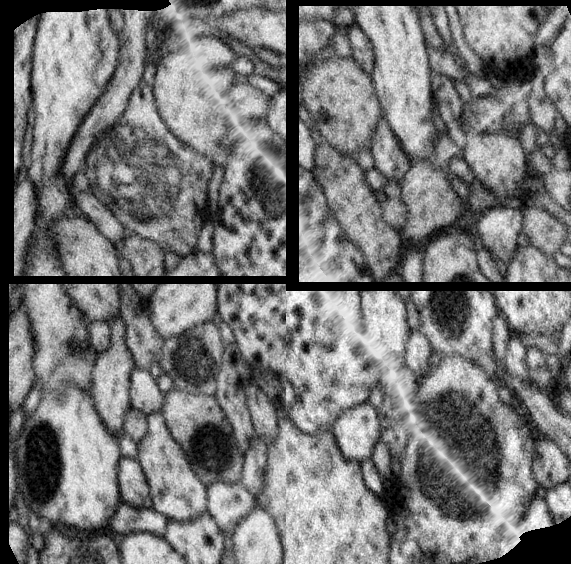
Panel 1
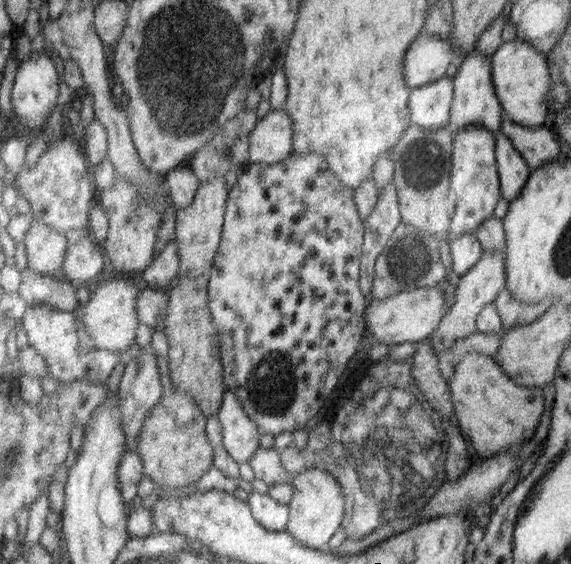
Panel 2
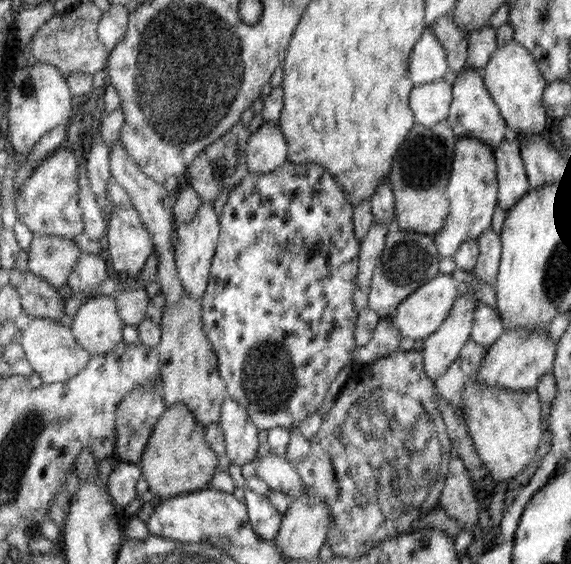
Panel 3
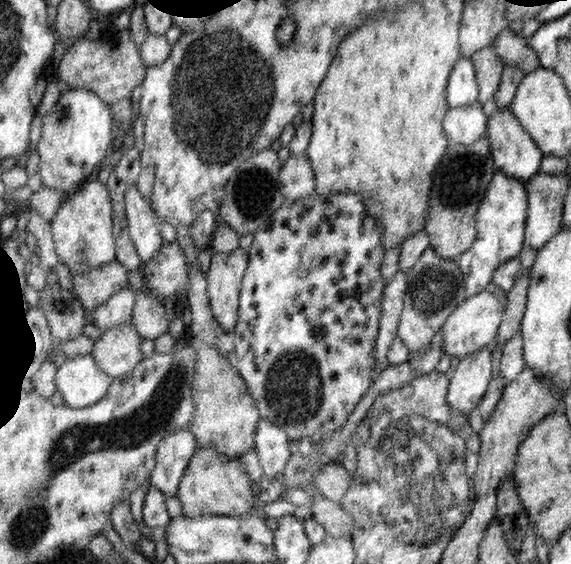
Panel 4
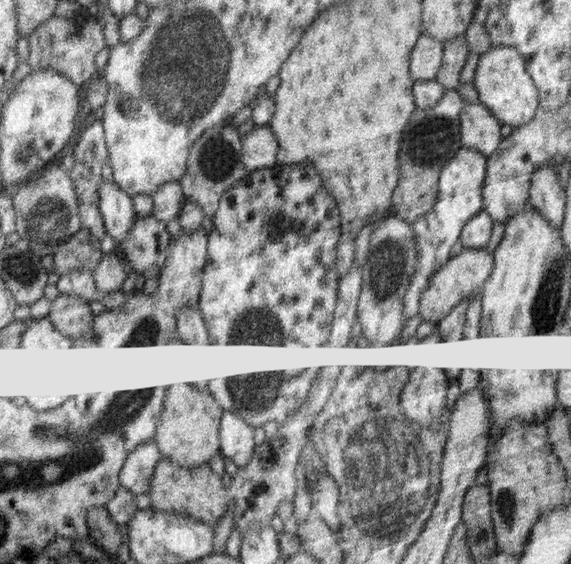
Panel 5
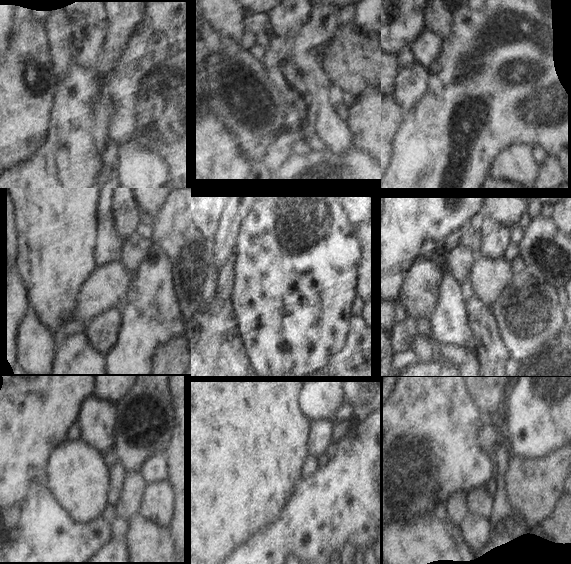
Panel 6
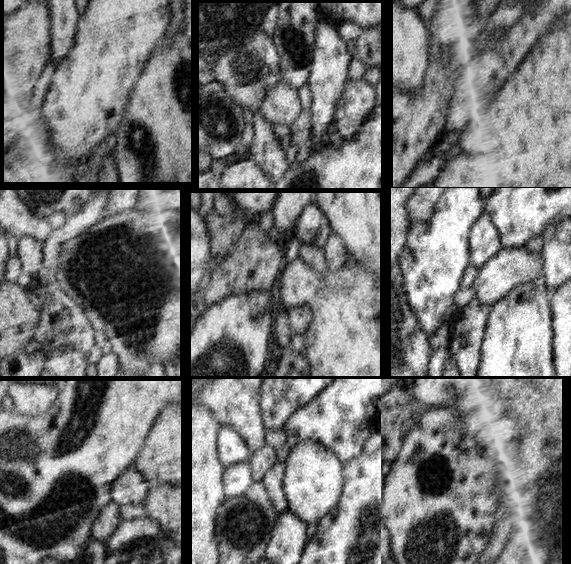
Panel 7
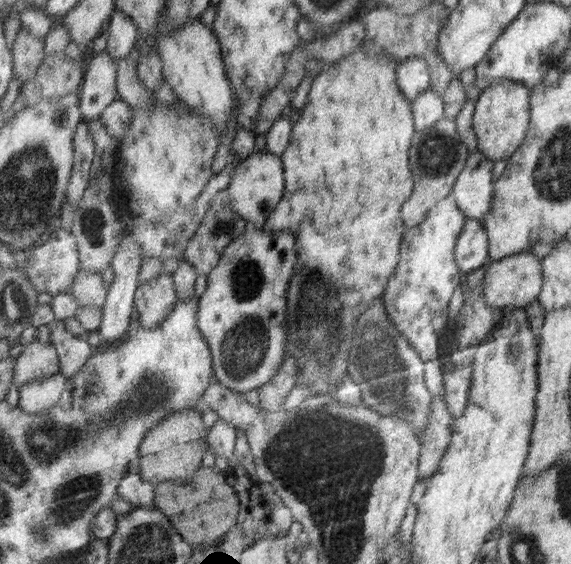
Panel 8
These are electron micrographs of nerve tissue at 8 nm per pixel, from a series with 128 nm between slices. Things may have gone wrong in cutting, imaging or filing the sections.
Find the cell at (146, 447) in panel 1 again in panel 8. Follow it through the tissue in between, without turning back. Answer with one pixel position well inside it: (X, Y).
(417, 300)

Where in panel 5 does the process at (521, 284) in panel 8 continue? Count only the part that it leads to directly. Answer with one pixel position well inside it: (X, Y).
(468, 275)

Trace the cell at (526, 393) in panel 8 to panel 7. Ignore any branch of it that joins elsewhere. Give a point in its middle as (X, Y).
(129, 14)

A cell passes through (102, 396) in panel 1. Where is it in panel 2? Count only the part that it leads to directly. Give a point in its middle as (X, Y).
(480, 287)

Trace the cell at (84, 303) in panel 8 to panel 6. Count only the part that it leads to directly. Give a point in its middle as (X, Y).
(487, 276)

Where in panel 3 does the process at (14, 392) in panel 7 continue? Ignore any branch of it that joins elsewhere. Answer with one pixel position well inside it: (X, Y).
(56, 355)

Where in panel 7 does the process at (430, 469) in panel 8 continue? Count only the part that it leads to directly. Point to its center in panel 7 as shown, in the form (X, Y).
(66, 18)

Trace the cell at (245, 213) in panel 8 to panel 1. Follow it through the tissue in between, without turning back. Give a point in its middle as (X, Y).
(355, 432)

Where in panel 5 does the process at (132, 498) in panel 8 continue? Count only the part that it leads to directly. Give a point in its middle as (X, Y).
(136, 477)

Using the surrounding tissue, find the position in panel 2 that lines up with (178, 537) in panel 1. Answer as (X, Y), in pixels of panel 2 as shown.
(493, 99)

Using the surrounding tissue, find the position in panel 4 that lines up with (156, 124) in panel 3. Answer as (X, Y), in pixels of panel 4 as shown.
(191, 144)

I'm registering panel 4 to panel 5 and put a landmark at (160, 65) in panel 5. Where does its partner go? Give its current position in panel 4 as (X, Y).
(195, 96)

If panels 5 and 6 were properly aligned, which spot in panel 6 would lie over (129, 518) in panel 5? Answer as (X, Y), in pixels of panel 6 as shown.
(417, 42)

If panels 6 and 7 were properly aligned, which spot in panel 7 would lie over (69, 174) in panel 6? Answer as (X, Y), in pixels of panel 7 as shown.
(107, 22)

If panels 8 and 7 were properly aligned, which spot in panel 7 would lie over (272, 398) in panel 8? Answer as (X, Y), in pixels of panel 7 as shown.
(73, 219)

